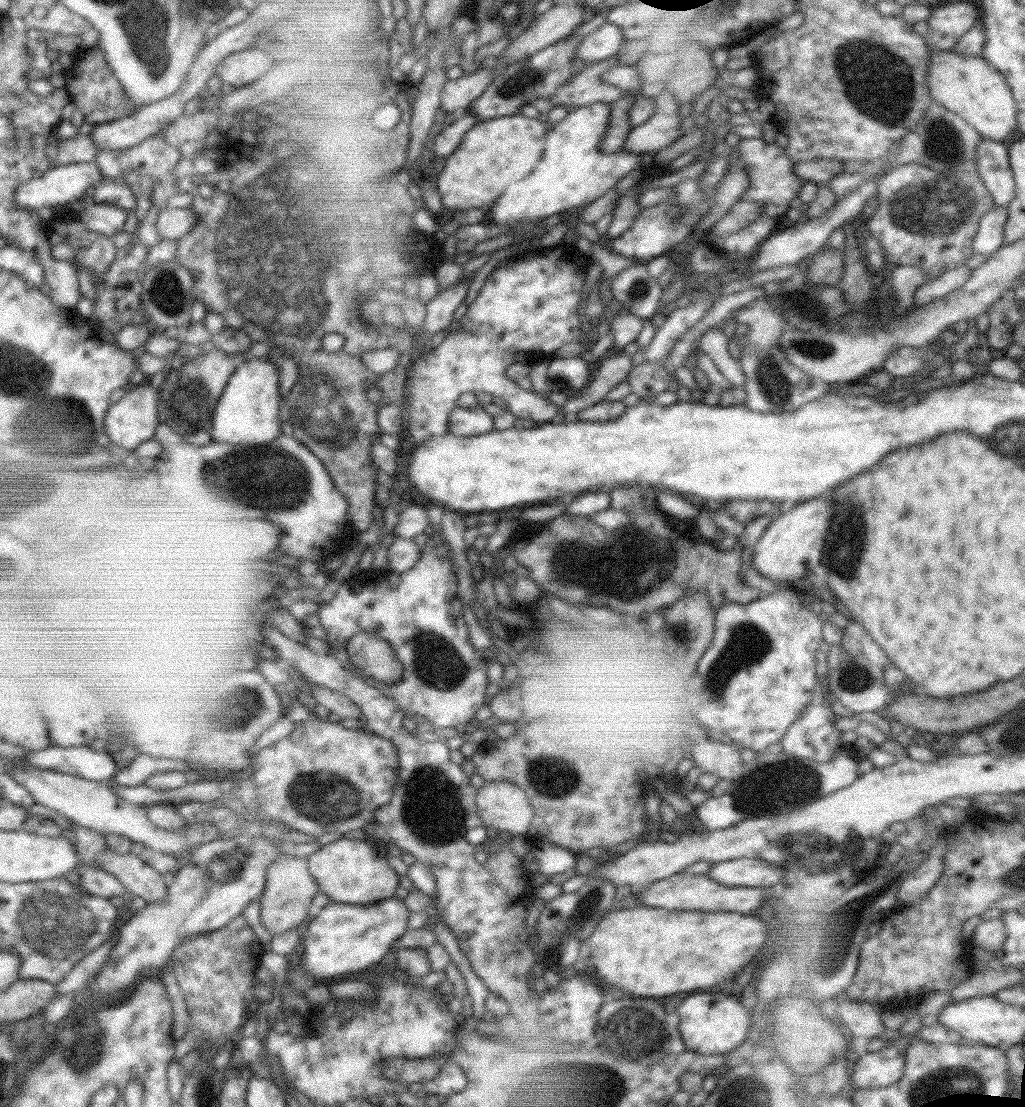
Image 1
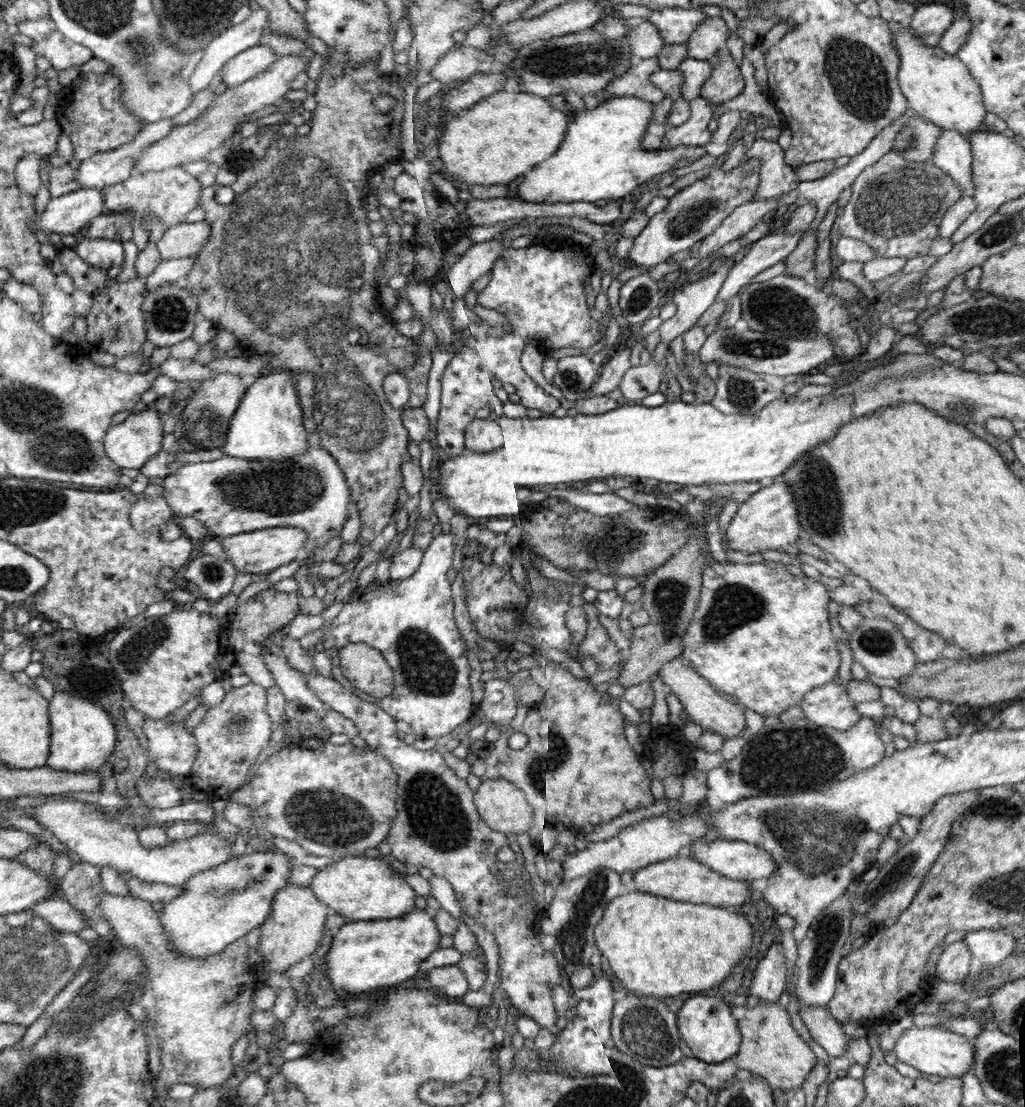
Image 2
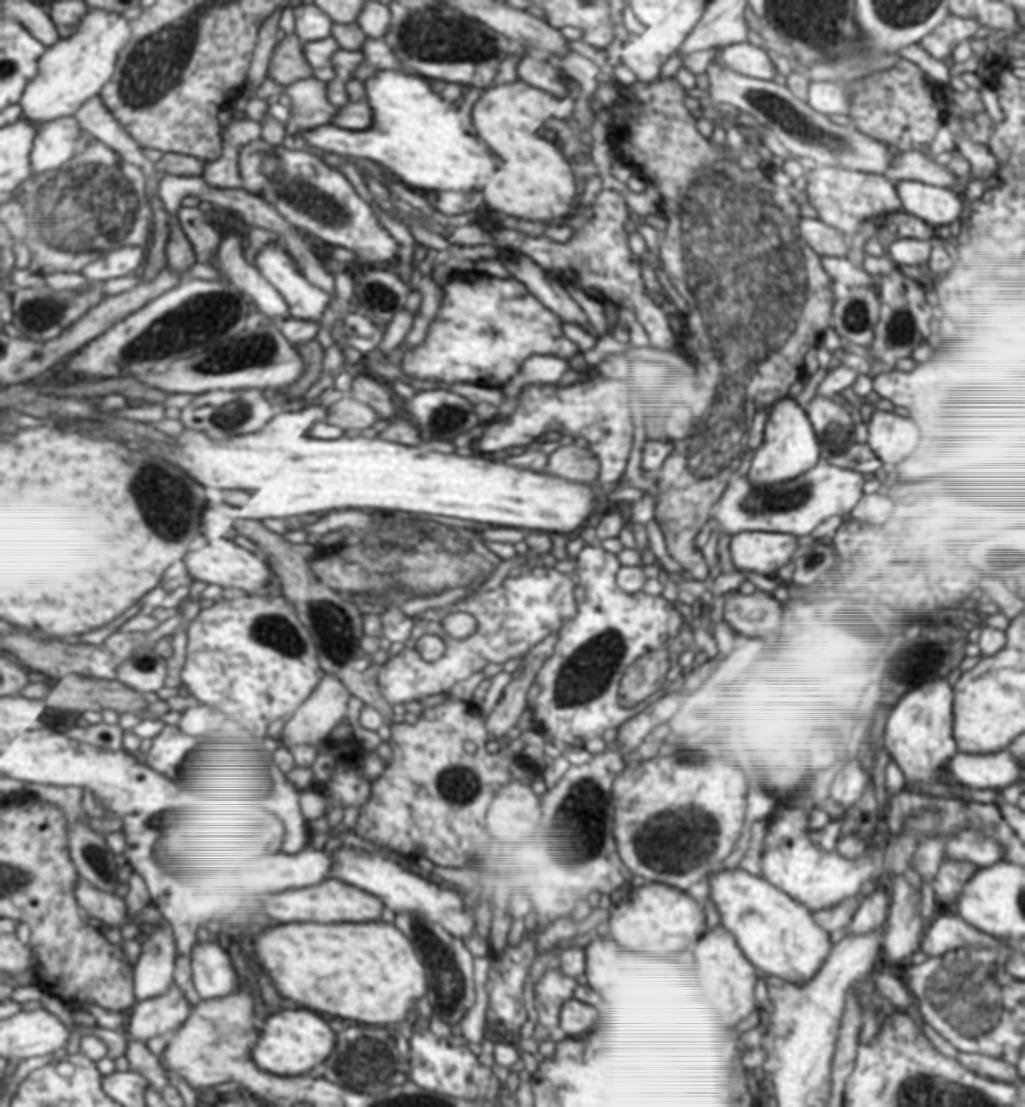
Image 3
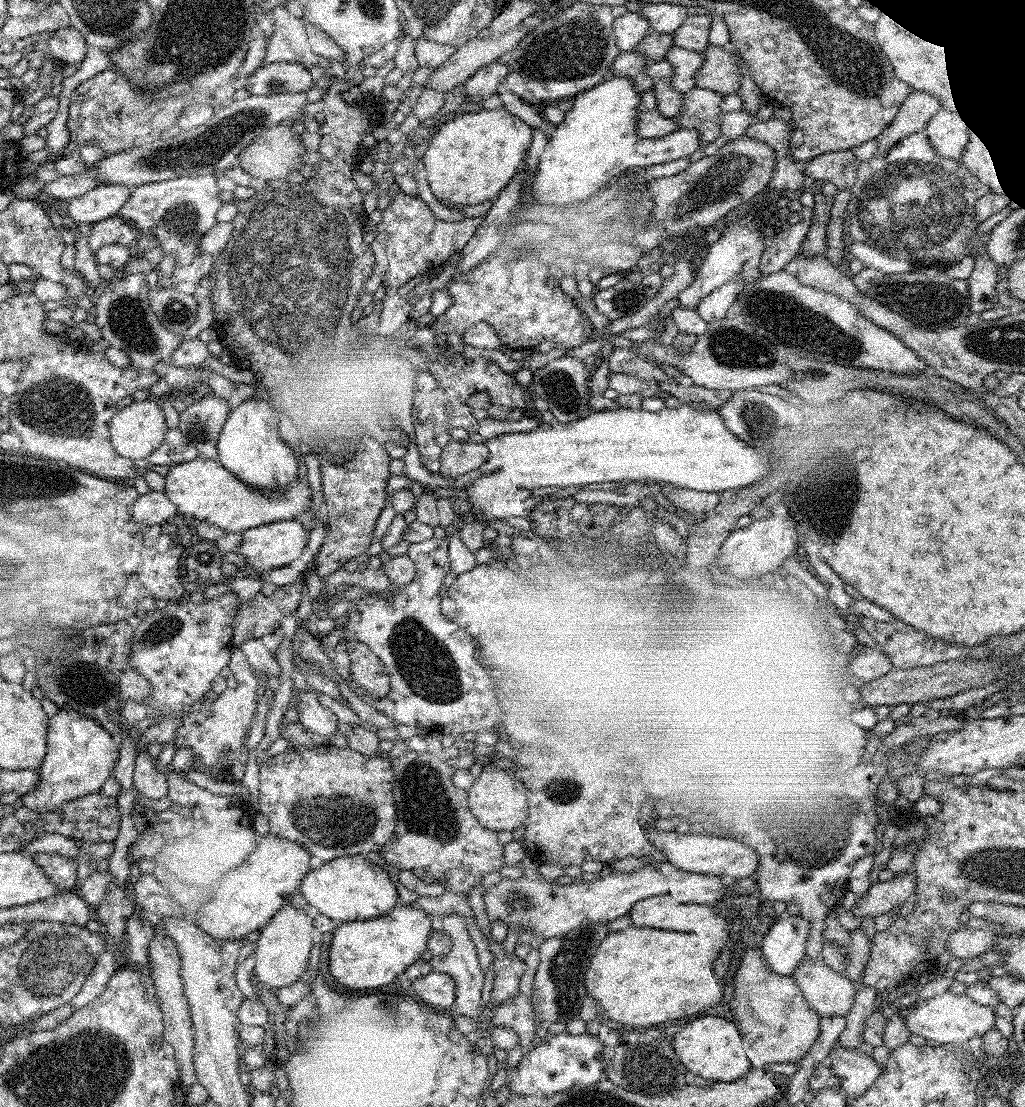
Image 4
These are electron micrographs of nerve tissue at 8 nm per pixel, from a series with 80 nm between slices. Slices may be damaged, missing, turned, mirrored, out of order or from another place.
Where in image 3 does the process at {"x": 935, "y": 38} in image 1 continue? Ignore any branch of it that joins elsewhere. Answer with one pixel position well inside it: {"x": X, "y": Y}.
{"x": 64, "y": 13}

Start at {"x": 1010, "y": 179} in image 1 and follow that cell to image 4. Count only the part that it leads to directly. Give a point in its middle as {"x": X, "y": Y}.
{"x": 949, "y": 132}

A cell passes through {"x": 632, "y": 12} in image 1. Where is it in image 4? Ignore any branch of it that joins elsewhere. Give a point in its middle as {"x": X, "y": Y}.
{"x": 665, "y": 19}

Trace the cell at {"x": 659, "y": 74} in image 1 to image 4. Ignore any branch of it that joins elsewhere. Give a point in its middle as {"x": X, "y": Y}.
{"x": 687, "y": 63}

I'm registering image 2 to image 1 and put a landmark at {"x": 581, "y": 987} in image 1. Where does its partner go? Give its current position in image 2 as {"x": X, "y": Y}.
{"x": 602, "y": 982}

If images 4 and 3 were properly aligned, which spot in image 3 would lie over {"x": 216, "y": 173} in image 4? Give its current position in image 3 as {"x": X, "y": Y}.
{"x": 801, "y": 162}

